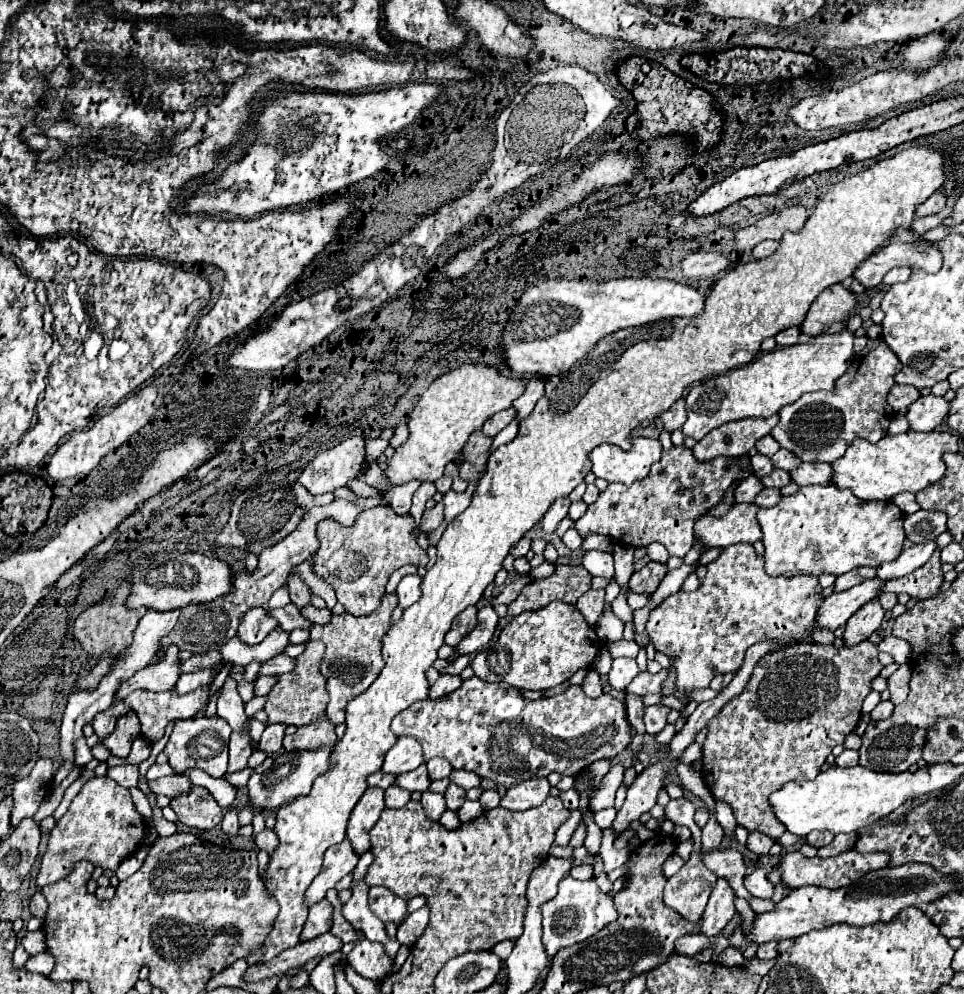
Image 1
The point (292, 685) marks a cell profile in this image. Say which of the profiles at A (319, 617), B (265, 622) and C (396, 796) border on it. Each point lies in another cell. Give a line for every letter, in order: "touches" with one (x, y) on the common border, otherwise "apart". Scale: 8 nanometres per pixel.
A: apart
B: apart
C: apart

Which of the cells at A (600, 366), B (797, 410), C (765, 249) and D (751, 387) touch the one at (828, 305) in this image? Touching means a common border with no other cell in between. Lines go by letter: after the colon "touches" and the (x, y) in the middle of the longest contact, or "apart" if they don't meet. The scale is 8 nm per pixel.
A: touches (815, 298)
B: apart
C: apart
D: touches (816, 335)

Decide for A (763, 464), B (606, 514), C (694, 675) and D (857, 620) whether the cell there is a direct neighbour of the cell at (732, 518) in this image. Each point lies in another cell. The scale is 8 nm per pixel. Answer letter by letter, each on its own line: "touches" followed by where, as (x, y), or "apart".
A: apart
B: touches (694, 521)
C: touches (737, 543)
D: apart

